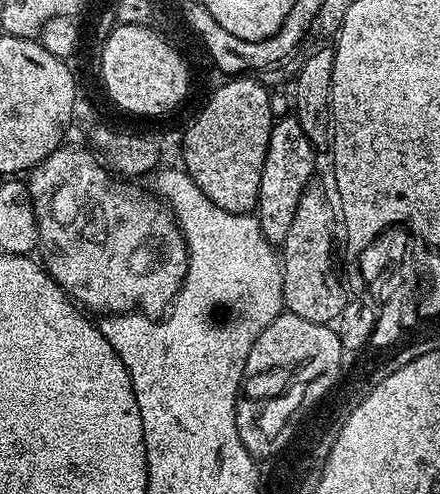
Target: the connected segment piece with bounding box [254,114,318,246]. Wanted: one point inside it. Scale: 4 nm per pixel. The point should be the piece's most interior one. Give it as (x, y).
(290, 163)

